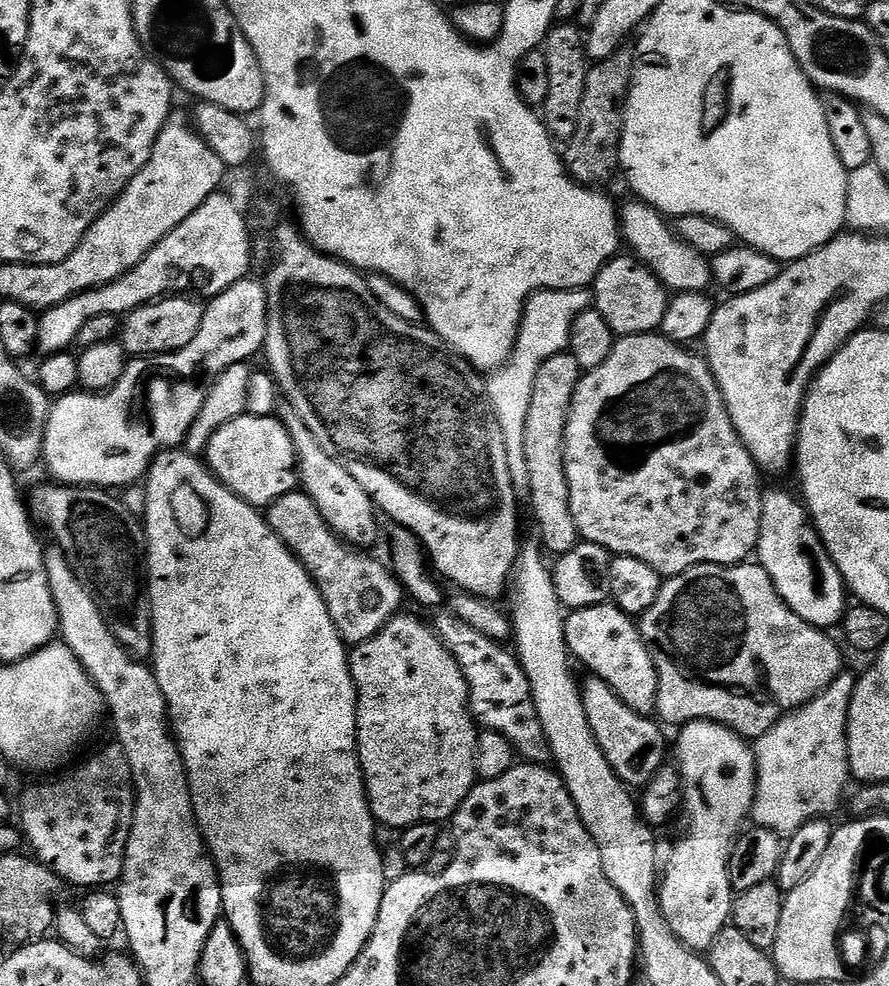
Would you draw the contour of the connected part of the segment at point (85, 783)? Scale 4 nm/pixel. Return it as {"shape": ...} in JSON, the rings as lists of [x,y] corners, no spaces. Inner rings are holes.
{"shape":[[[115,742],[109,744],[110,744],[109,748],[104,748],[101,750],[101,752],[94,753],[93,756],[90,757],[89,760],[86,761],[85,764],[81,766],[81,768],[74,769],[73,772],[69,774],[69,776],[64,776],[61,778],[61,780],[52,780],[49,782],[49,784],[36,784],[33,786],[33,788],[26,789],[24,792],[24,797],[22,797],[20,800],[20,821],[18,821],[18,824],[19,827],[22,829],[23,835],[26,837],[27,843],[28,840],[30,843],[32,843],[33,850],[31,849],[31,851],[34,853],[35,859],[39,860],[41,864],[45,864],[46,867],[51,870],[51,872],[56,873],[56,875],[60,877],[61,881],[68,883],[69,880],[70,883],[77,884],[78,887],[84,888],[83,890],[96,890],[99,889],[101,886],[106,886],[102,884],[115,885],[117,881],[119,881],[120,875],[122,874],[122,870],[124,869],[124,851],[126,850],[126,842],[128,841],[128,834],[132,829],[132,809],[134,807],[134,789],[132,786],[132,771],[130,770],[130,766],[126,762],[126,754],[120,748],[120,745]]]}

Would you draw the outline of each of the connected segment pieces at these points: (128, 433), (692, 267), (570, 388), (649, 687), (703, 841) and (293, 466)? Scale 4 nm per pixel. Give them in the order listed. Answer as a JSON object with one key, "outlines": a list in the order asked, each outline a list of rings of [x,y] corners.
{"outlines":[[[[252,279],[240,280],[226,294],[207,301],[202,326],[198,334],[194,334],[194,342],[190,342],[190,346],[177,352],[168,352],[164,356],[133,359],[125,367],[122,378],[107,392],[73,390],[51,405],[42,424],[42,464],[48,467],[52,475],[49,477],[55,483],[73,488],[124,488],[135,480],[143,481],[148,475],[148,467],[159,453],[176,450],[183,445],[213,382],[230,366],[251,361],[251,356],[263,349],[268,296],[264,292],[263,283],[259,279]]],[[[643,202],[632,203],[636,204],[628,204],[625,208],[623,205],[620,222],[623,243],[633,248],[629,249],[636,259],[645,264],[673,293],[705,291],[709,287],[707,284],[713,283],[709,261],[675,235],[673,225],[655,208]]],[[[571,351],[559,352],[554,354],[554,358],[546,358],[538,370],[538,378],[534,378],[530,414],[526,414],[526,470],[530,474],[530,490],[526,500],[532,503],[532,516],[540,531],[539,543],[543,551],[548,554],[553,552],[556,558],[570,554],[570,550],[581,543],[578,526],[574,526],[574,514],[570,514],[570,486],[566,482],[564,465],[568,411],[581,375],[578,358],[574,358]]],[[[611,602],[577,608],[567,613],[564,633],[569,653],[577,661],[580,659],[591,675],[602,678],[602,682],[606,682],[610,690],[614,690],[614,694],[618,694],[618,698],[622,698],[622,702],[630,706],[630,710],[645,714],[655,713],[658,674],[654,658],[650,658],[650,650],[633,617],[627,616]]],[[[695,720],[683,725],[679,732],[674,764],[680,777],[685,828],[684,837],[668,856],[668,865],[662,868],[662,879],[658,884],[660,913],[683,944],[693,952],[704,954],[720,931],[729,927],[732,918],[734,893],[728,863],[732,857],[732,847],[749,819],[756,797],[756,754],[753,745],[745,737],[709,720]]],[[[247,414],[234,418],[210,438],[208,448],[202,453],[208,468],[238,498],[251,504],[257,510],[267,510],[278,498],[297,491],[298,465],[296,463],[296,447],[290,438],[288,428],[283,419],[271,416],[249,416]]]]}

